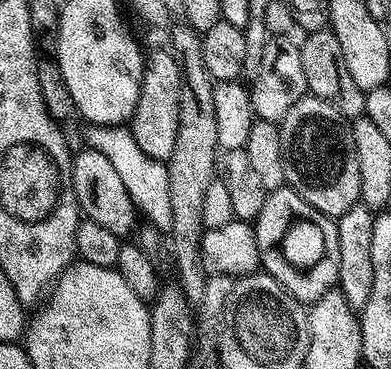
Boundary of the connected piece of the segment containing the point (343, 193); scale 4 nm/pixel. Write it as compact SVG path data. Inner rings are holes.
M303 96L279 125L285 185L308 200L312 208L337 220L348 208L359 205L360 164L347 119L324 99Z

